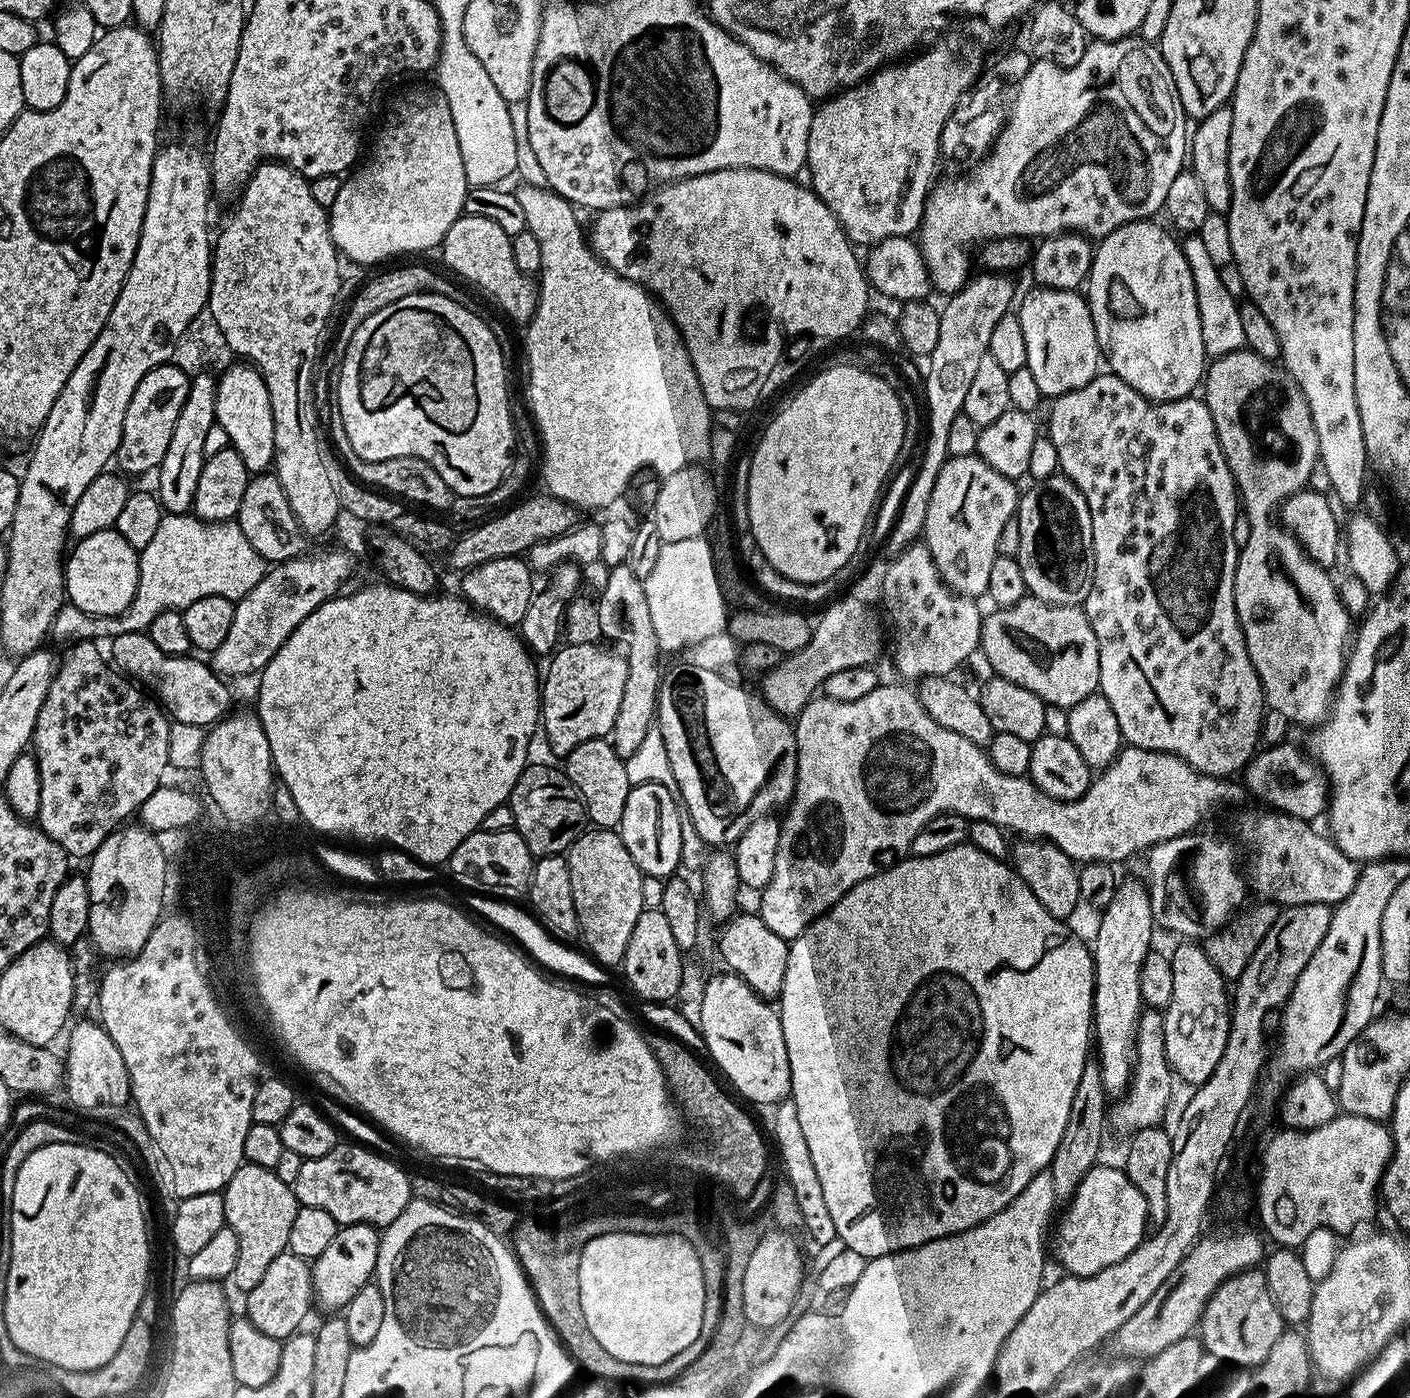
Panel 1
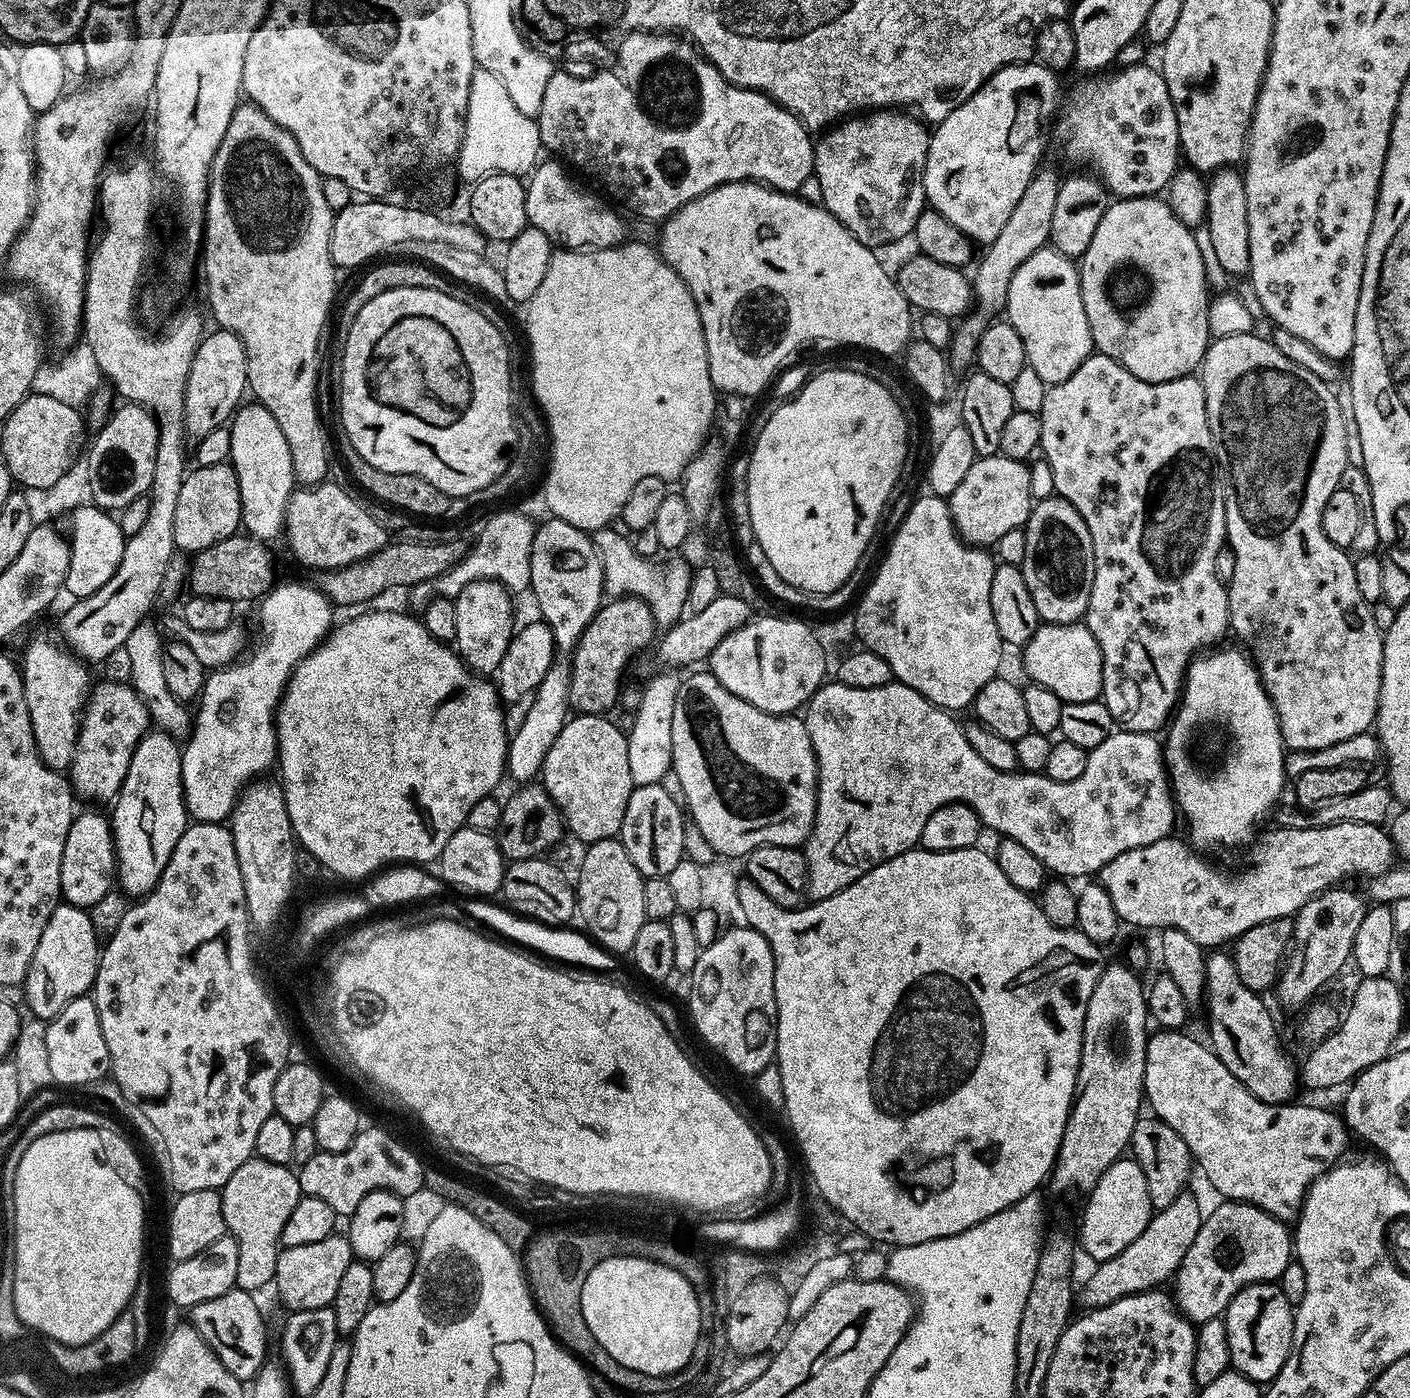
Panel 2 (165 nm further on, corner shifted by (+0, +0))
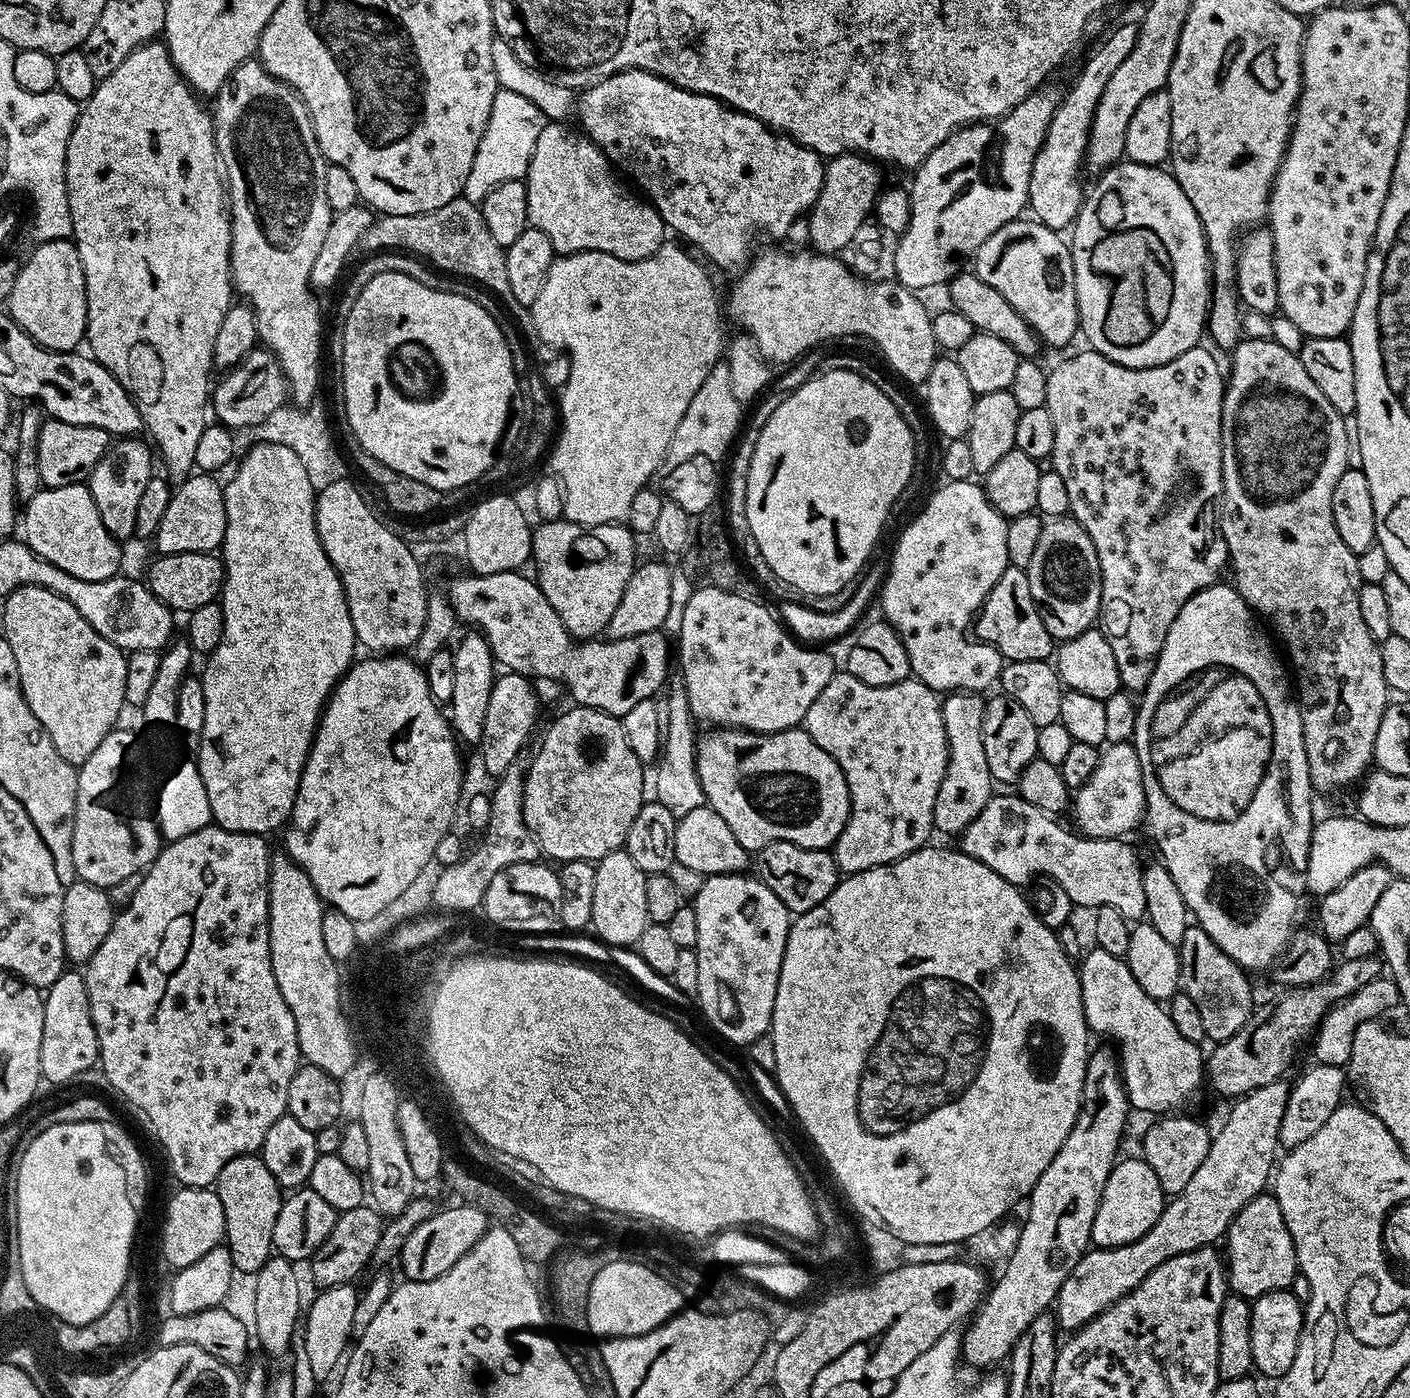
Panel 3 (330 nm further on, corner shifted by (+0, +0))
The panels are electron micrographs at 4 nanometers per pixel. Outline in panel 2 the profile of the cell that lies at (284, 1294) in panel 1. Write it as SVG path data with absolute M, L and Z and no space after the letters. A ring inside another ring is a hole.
M333 1234L322 1238L322 1242L310 1242L306 1246L281 1247L274 1289L289 1313L327 1308L334 1294L338 1294L342 1273L353 1259L352 1247L344 1234Z

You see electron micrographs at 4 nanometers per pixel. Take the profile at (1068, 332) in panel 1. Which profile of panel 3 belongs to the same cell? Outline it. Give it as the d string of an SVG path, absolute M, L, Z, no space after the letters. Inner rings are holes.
M1021 218L1002 226L1002 230L994 230L994 234L990 234L990 238L986 238L986 242L982 242L982 246L978 246L974 253L976 275L982 277L990 286L994 286L994 290L998 290L998 294L1002 294L1002 298L1006 298L1006 302L1010 302L1010 306L1014 306L1014 310L1022 314L1022 318L1036 332L1037 337L1047 347L1049 344L1052 348L1060 348L1078 336L1080 322L1076 305L1072 250L1065 237L1063 240L1060 236L1063 235L1055 228L1048 228L1032 218Z

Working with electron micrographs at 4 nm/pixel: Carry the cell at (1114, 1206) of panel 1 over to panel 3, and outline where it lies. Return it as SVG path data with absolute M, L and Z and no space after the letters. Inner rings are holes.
M1143 1158L1121 1159L1106 1178L1106 1190L1098 1202L1098 1214L1094 1214L1091 1243L1096 1248L1117 1248L1132 1244L1142 1238L1158 1222L1166 1197L1154 1170Z

